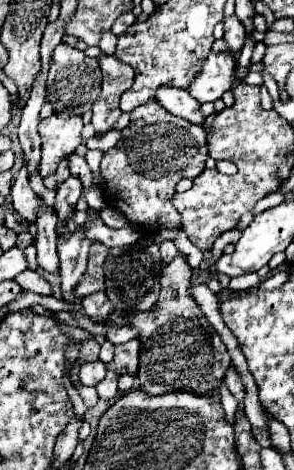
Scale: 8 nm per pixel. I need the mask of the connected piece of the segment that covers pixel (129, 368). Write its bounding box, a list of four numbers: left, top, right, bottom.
[111,339,139,375]

